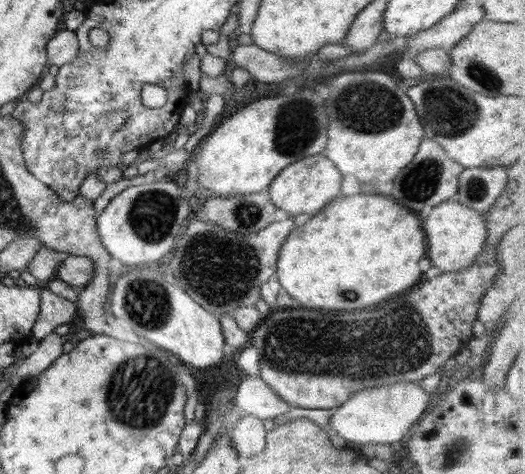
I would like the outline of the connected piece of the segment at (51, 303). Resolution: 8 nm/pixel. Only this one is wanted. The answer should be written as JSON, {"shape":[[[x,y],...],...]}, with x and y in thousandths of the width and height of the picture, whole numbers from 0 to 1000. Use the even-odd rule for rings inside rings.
{"shape":[[[67,603],[76,618],[76,654],[61,694],[61,709],[74,722],[116,684],[133,684],[149,665],[147,641],[95,616],[88,603]]]}

